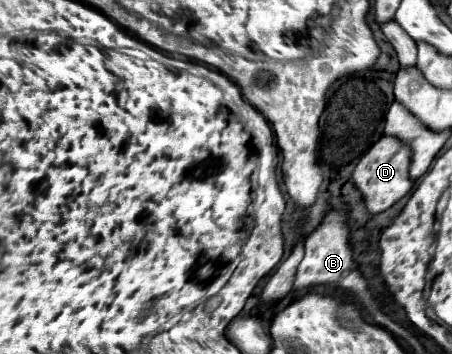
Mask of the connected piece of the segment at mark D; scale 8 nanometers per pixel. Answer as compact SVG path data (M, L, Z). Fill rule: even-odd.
M382 137L376 141L370 151L360 159L354 169L354 183L362 191L366 199L366 207L370 213L380 213L400 201L406 193L412 191L416 181L410 181L410 149L402 145L402 141L394 141L394 137Z

